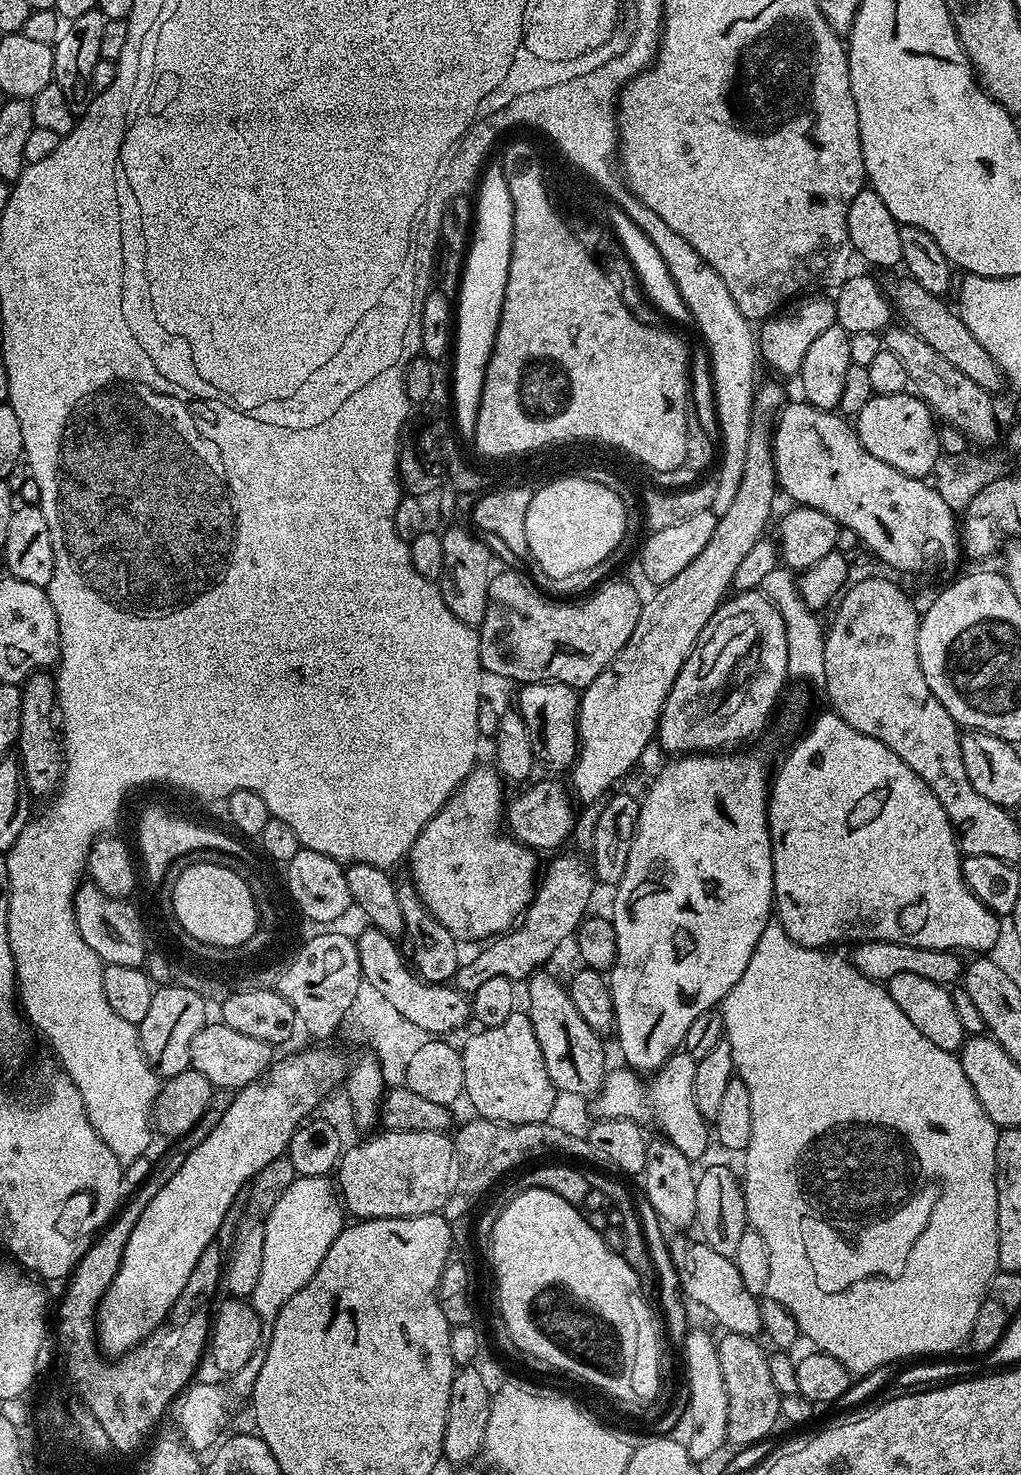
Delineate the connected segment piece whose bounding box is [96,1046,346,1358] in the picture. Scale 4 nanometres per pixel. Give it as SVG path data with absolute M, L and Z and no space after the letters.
M307 1046L296 1053L289 1056L281 1056L273 1059L268 1068L254 1082L250 1082L245 1088L239 1089L235 1093L230 1108L224 1113L218 1115L218 1124L214 1130L202 1139L200 1145L194 1150L190 1150L186 1154L186 1158L174 1170L174 1174L170 1178L170 1182L166 1182L166 1186L162 1186L162 1190L158 1190L158 1194L154 1194L154 1198L150 1198L150 1202L146 1206L146 1210L142 1210L142 1218L138 1218L138 1222L134 1222L132 1228L127 1229L126 1239L124 1240L124 1253L120 1259L118 1270L114 1274L114 1278L108 1284L108 1289L104 1291L100 1302L100 1307L96 1309L96 1338L98 1347L105 1357L119 1358L126 1352L137 1348L139 1344L147 1340L148 1335L152 1333L161 1323L163 1323L171 1314L172 1307L179 1302L179 1295L182 1294L186 1282L190 1279L190 1274L194 1272L194 1268L198 1263L198 1258L202 1257L202 1252L214 1244L215 1236L219 1234L220 1227L224 1224L224 1219L228 1216L228 1211L232 1208L232 1203L236 1200L240 1188L247 1189L250 1182L258 1174L258 1170L262 1170L262 1166L270 1166L270 1162L274 1162L279 1156L285 1155L288 1151L288 1143L296 1129L305 1123L313 1115L312 1112L320 1103L323 1102L324 1096L328 1096L332 1092L332 1088L341 1087L342 1081L346 1076L346 1063L336 1052L324 1048L328 1046Z

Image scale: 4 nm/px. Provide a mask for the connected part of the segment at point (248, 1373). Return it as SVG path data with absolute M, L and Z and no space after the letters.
M264 1324L262 1336L258 1340L258 1345L253 1351L253 1357L249 1357L246 1365L242 1369L233 1373L226 1382L200 1382L197 1381L187 1387L183 1393L180 1403L178 1420L182 1430L181 1437L188 1448L195 1452L211 1451L221 1439L221 1432L227 1426L228 1420L241 1400L247 1401L252 1393L254 1382L257 1381L258 1373L262 1370L262 1365L266 1362L267 1351L270 1350L271 1335L273 1333L272 1324Z

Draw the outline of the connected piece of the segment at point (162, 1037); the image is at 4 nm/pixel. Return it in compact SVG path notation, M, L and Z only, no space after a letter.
M179 986L157 987L150 998L146 1018L138 1026L140 1049L149 1068L161 1078L177 1076L190 1067L190 1046L194 1034L202 1030L206 1023L204 1017L206 1000L194 990Z

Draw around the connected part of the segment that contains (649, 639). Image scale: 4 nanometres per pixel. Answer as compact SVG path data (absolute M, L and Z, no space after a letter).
M761 383L757 387L752 400L752 433L750 442L746 442L746 466L734 502L730 502L726 513L717 519L714 534L710 542L706 542L702 554L698 554L686 570L670 578L670 582L659 585L653 591L656 593L641 603L638 626L634 626L634 634L630 634L626 646L622 646L606 670L579 693L578 751L570 769L570 788L577 801L599 801L643 758L648 743L651 740L653 743L657 735L660 715L674 686L674 678L678 678L706 622L710 622L729 595L742 557L754 550L754 542L765 535L764 527L772 516L772 503L778 497L769 425L785 403L782 385Z

